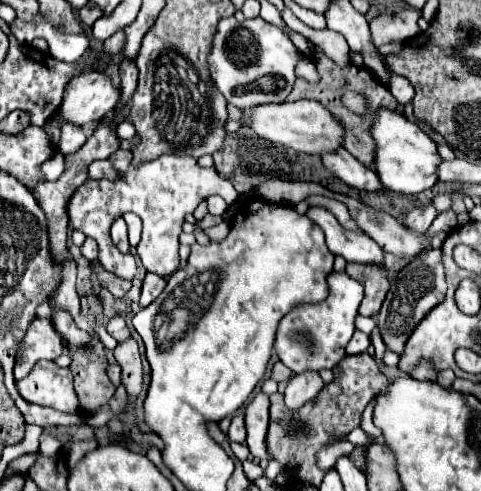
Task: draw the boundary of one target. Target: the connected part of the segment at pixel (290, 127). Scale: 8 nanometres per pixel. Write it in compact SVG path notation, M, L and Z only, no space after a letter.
M297 100L297 102L271 102L243 110L245 126L251 128L259 138L265 138L273 144L283 144L297 152L321 154L335 150L343 144L343 128L339 122L315 100Z

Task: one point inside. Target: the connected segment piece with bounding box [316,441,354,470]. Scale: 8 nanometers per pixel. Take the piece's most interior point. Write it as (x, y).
(327, 456)

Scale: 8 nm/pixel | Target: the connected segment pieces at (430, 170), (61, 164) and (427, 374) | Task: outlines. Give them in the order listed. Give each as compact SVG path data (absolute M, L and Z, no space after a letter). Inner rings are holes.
M377 108L375 122L371 124L369 134L375 140L373 170L387 190L399 194L419 194L437 182L435 166L441 160L437 146L415 122L409 122L405 114L389 108Z
M55 152L43 166L41 166L41 176L43 180L57 180L65 172L65 156L61 152Z
M425 358L409 372L409 376L415 380L431 380L431 382L437 380L437 374L439 374L439 370L435 368L435 364L431 360L427 362Z

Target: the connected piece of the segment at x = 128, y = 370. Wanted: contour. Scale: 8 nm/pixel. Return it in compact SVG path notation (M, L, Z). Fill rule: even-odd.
M127 338L125 342L119 342L113 352L115 352L117 364L123 370L121 374L123 374L123 384L127 388L127 394L137 398L139 392L141 392L141 382L143 382L141 380L141 376L143 376L141 356L139 356L139 350L137 350L137 342L133 338Z

